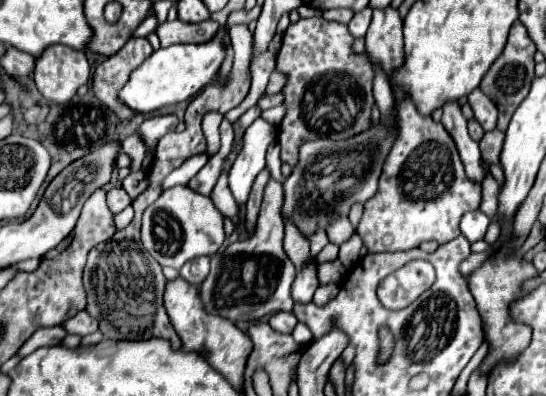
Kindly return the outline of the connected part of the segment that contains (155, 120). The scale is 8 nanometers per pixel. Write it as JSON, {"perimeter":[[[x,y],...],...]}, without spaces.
{"perimeter":[[[174,113],[146,119],[146,121],[140,125],[138,133],[142,135],[142,139],[144,139],[144,143],[146,143],[150,155],[156,153],[156,143],[160,141],[160,137],[164,137],[164,135],[170,133],[170,131],[174,131],[176,125],[178,125],[178,117],[176,117]]]}

